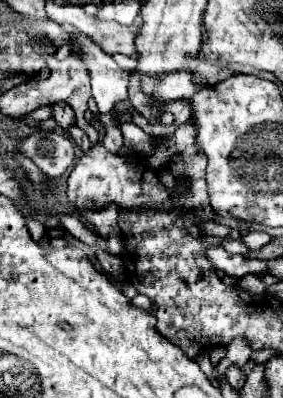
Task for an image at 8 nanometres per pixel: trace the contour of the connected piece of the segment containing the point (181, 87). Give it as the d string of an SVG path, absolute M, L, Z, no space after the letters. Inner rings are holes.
M186 67L176 73L166 73L166 77L160 79L142 77L142 89L144 93L154 95L162 101L174 101L174 99L190 99L194 93L202 89L202 85L192 83L192 67Z

